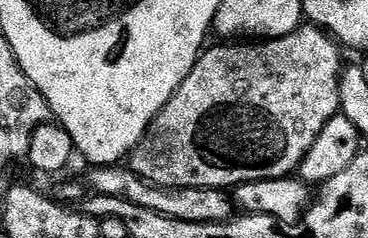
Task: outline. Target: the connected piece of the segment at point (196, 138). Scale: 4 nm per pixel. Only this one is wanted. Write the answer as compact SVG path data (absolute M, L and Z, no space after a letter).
M304 24L293 32L289 32L289 36L266 40L243 40L238 44L219 45L223 46L215 46L212 50L211 47L204 49L203 53L199 55L195 67L189 72L189 76L185 76L181 88L177 88L177 92L169 100L169 104L165 104L165 108L161 108L161 112L151 121L151 127L147 129L143 139L135 145L129 155L131 170L137 172L137 176L141 176L152 186L164 186L166 190L173 188L217 188L221 190L234 188L242 182L260 182L261 180L273 180L294 175L298 171L305 152L309 152L309 148L313 148L313 140L317 140L317 136L321 136L321 128L325 128L325 124L329 124L329 120L334 114L340 113L339 75L345 69L345 61L343 62L342 56L339 55L340 43L326 30L314 24Z

